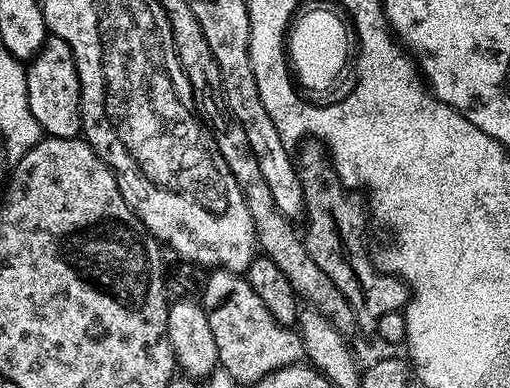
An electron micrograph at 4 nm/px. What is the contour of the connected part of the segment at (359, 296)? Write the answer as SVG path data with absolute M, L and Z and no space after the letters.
M310 139L303 142L299 149L296 166L305 199L303 210L307 225L306 231L304 227L304 238L309 256L349 301L357 328L375 332L382 315L405 308L408 288L398 276L380 273L372 263L366 247L365 196L343 183L341 175L333 167L329 148L318 140Z

